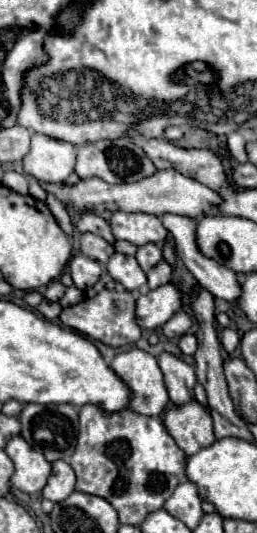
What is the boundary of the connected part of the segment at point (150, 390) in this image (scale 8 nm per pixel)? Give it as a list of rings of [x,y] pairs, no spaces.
[[[131,348],[117,354],[111,368],[131,386],[135,398],[131,400],[131,410],[143,416],[161,416],[167,408],[169,396],[163,384],[163,374],[157,358],[145,350]]]

